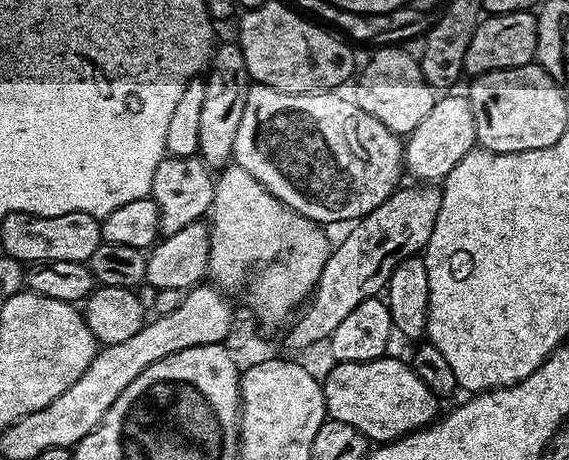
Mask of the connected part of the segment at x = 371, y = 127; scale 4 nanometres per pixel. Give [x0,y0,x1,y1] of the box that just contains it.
[233,83,405,225]

